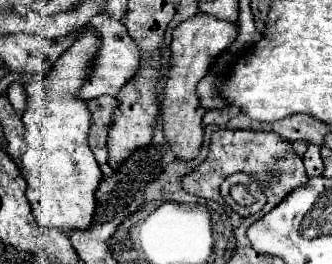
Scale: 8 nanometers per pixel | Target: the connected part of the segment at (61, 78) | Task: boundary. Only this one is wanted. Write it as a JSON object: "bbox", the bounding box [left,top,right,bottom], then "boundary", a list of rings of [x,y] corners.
{"bbox":[18,32,102,232],"boundary":[[[82,32],[82,36],[78,36],[78,40],[56,60],[46,78],[26,82],[24,86],[28,106],[24,110],[22,122],[28,148],[20,156],[18,166],[28,184],[26,196],[40,228],[56,226],[64,232],[88,228],[96,208],[94,192],[102,180],[102,172],[88,146],[88,102],[78,98],[78,90],[82,84],[86,84],[86,76],[90,76],[94,48],[98,48],[94,32]]]}

